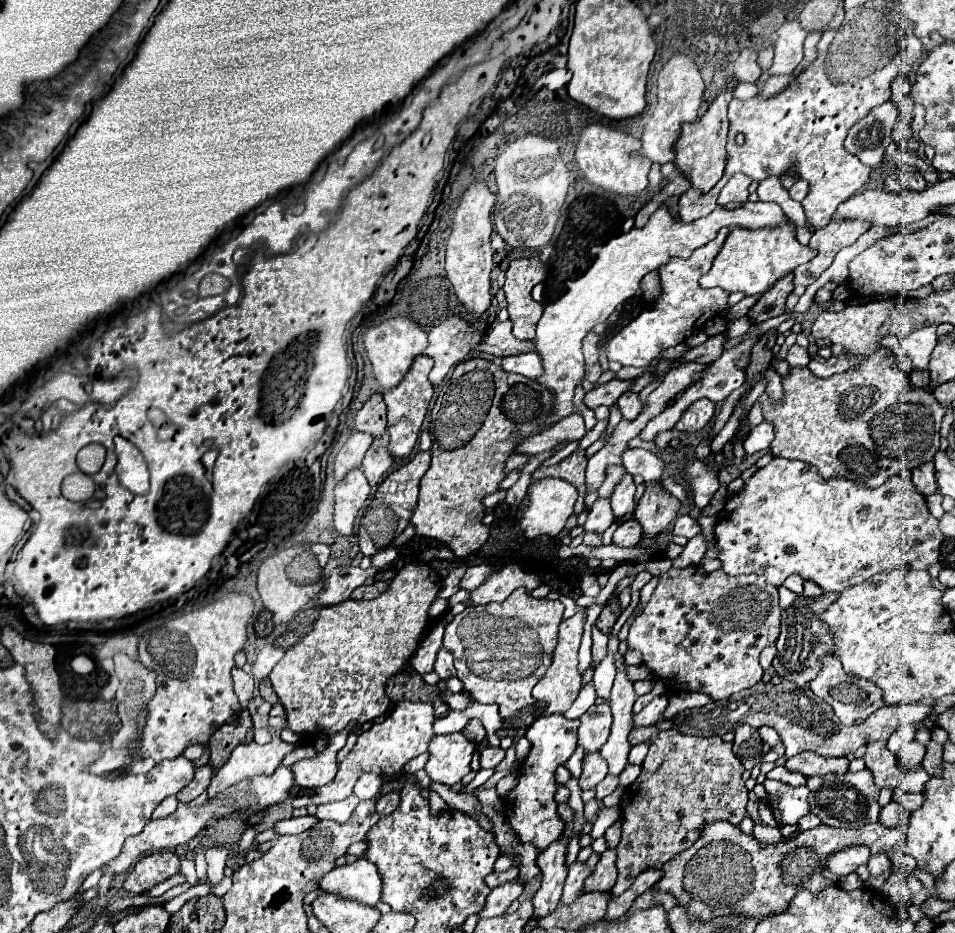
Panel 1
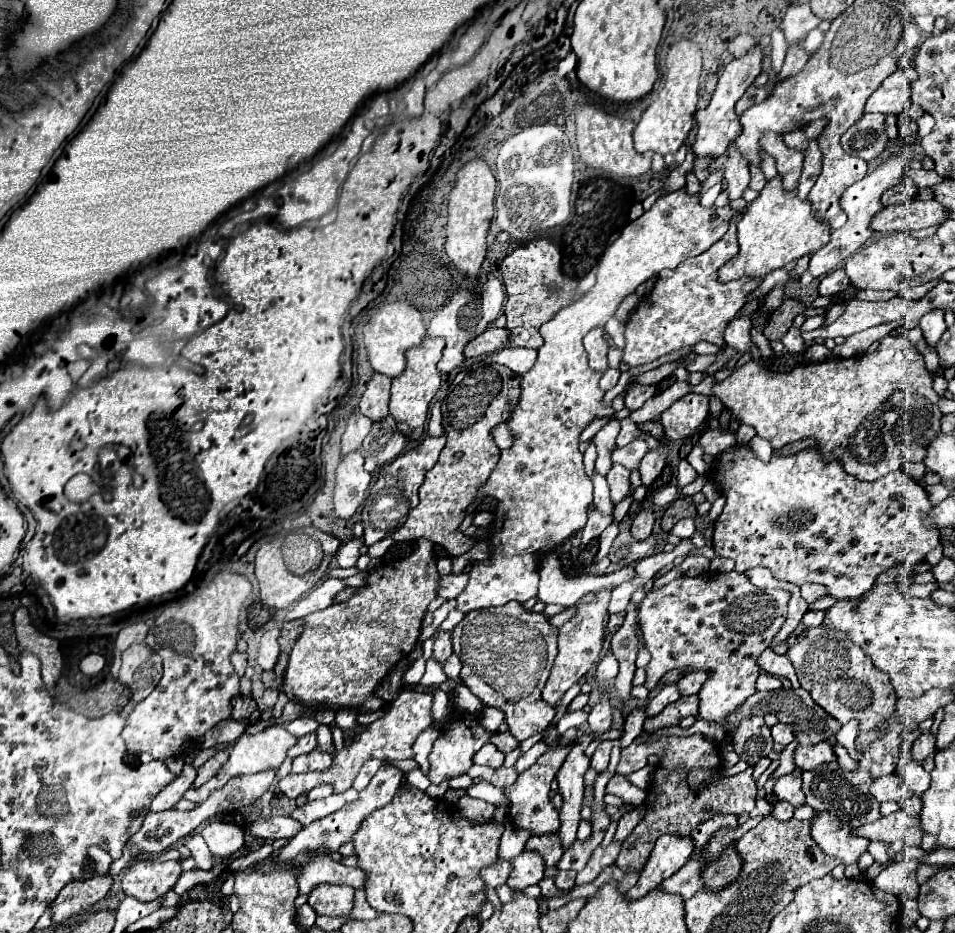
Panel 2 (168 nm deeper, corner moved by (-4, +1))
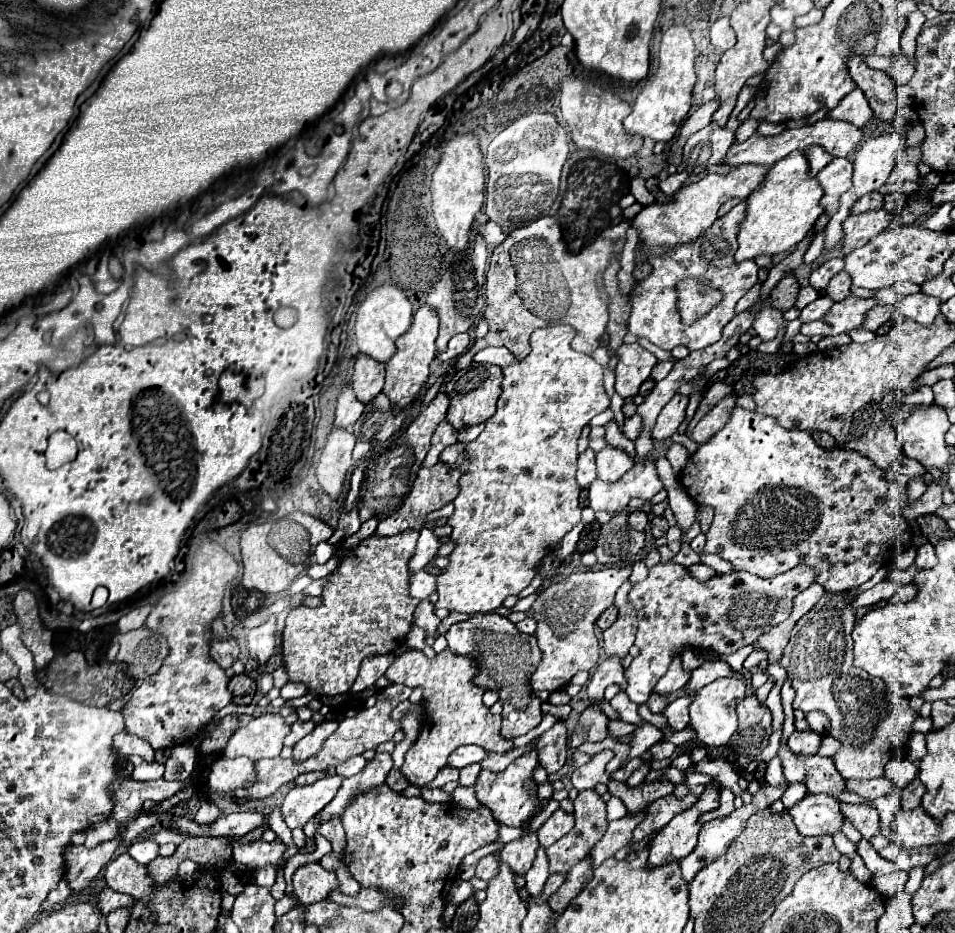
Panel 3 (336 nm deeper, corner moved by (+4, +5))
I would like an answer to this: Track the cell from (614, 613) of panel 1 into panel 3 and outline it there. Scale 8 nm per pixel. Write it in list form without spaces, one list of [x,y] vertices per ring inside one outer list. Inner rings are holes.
[[[611,605],[611,607],[597,619],[597,625],[599,625],[599,629],[607,629],[607,627],[611,627],[611,625],[615,623],[615,619],[617,619],[617,609]]]

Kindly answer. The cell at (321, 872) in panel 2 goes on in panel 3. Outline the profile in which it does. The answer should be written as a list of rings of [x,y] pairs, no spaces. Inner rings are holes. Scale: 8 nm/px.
[[[253,841],[249,845],[233,843],[235,863],[245,865],[249,869],[261,869],[265,865],[273,865],[275,869],[279,869],[279,863],[281,863],[285,851],[287,851],[287,845],[279,843],[279,841],[273,841],[273,843]]]

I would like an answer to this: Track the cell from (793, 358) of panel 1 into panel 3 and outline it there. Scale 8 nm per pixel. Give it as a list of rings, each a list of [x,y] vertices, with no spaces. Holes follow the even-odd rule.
[[[765,301],[763,309],[761,309],[761,311],[757,313],[757,317],[755,317],[753,329],[755,329],[755,333],[757,333],[763,341],[773,341],[785,325],[787,325],[787,321],[785,321],[783,313],[777,311],[775,307],[771,307],[769,301]]]

